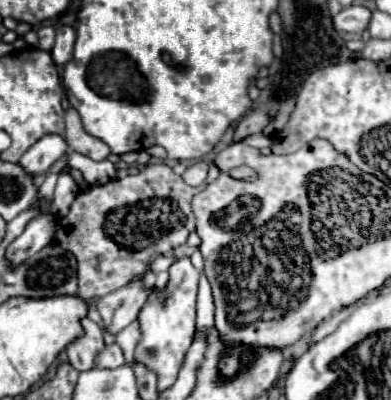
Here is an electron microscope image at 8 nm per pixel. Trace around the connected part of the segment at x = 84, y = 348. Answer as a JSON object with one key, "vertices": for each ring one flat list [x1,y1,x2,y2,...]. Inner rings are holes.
{"vertices":[[88,316,82,318,80,324,82,324,82,336,66,346,66,354,68,354,68,362,76,370,84,372,94,368,94,356,102,350,104,338,100,326,92,322]]}

